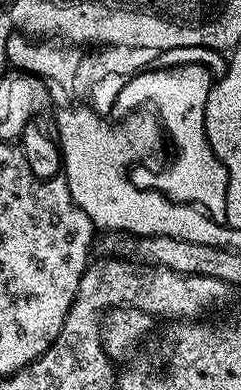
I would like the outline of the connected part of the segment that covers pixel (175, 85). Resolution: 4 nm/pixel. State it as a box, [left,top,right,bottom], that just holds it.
[111,64,222,218]

